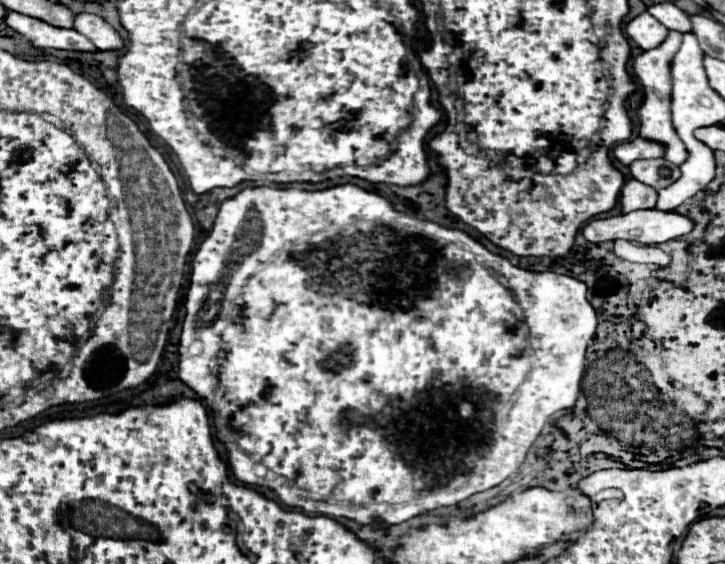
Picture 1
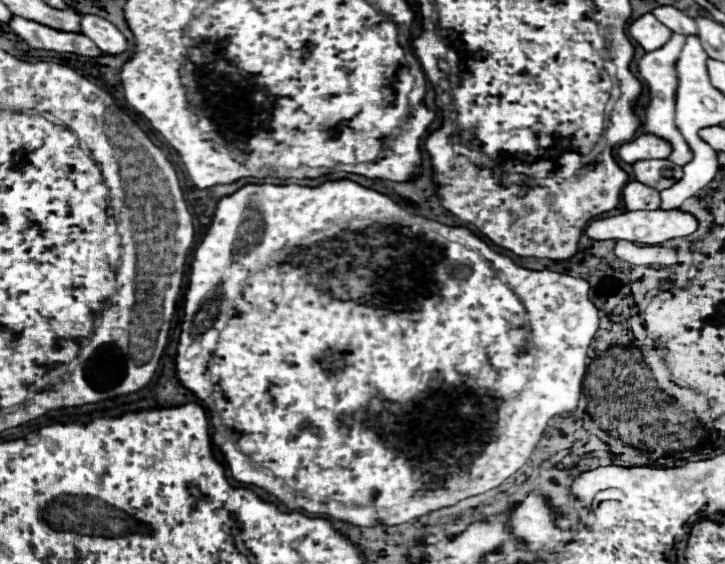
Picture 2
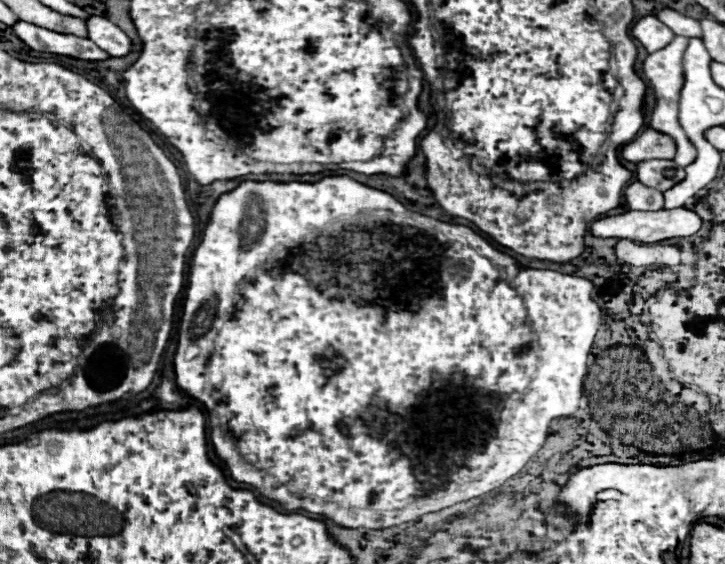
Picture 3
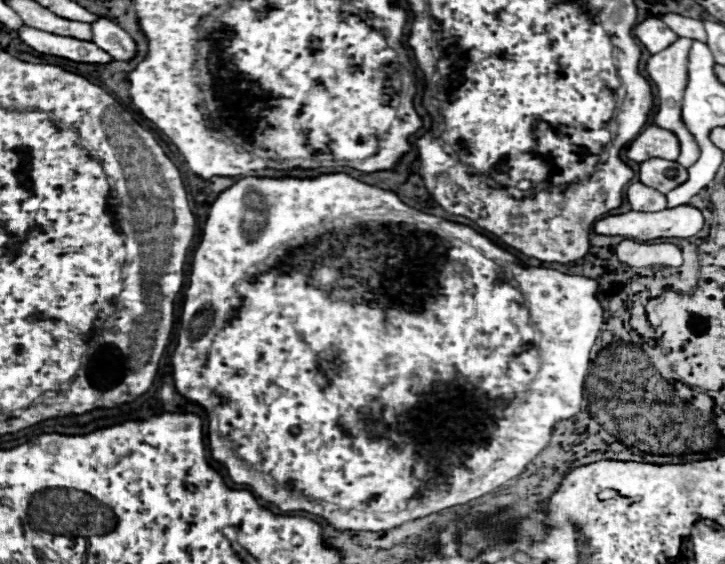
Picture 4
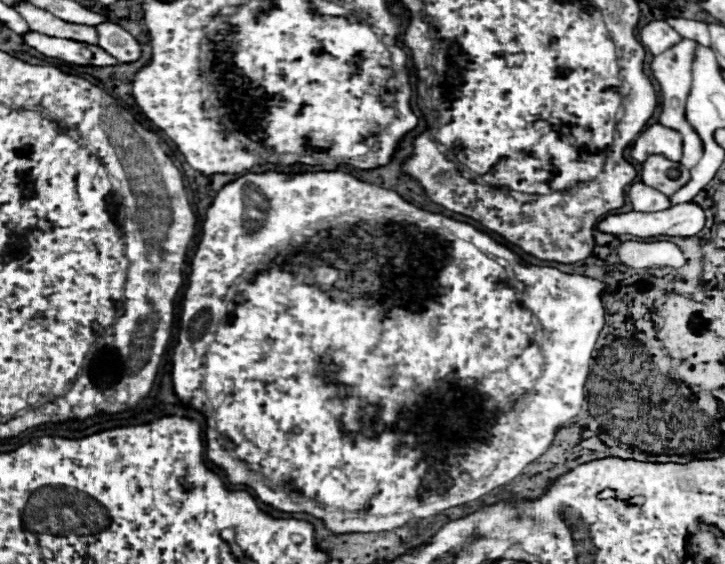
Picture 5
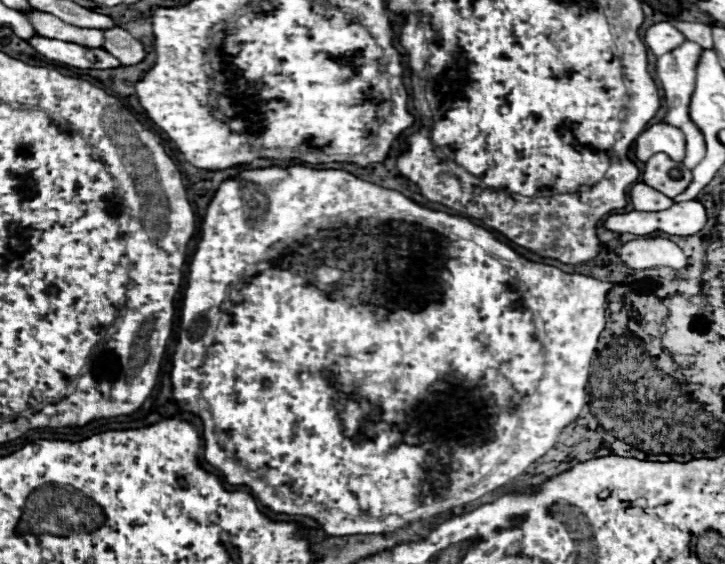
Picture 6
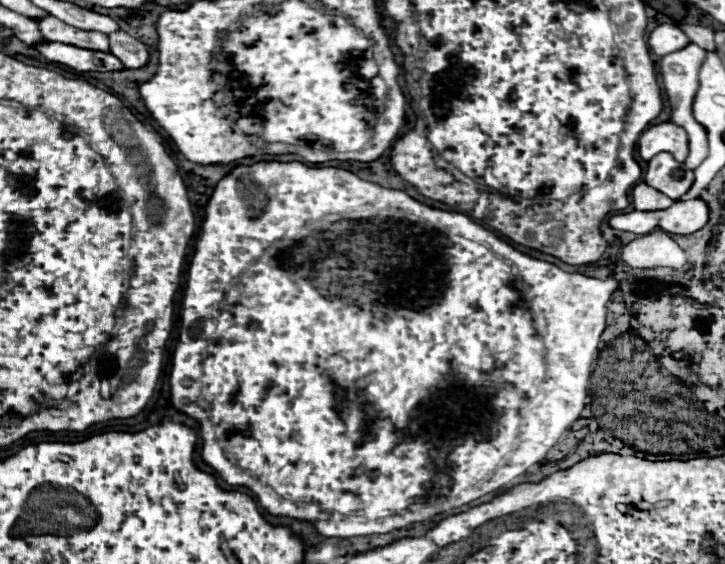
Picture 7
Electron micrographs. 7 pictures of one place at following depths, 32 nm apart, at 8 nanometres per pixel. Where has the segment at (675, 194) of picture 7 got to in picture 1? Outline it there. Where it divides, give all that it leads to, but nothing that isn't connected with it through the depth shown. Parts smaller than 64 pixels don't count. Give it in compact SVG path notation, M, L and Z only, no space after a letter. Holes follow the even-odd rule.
M660 158L660 160L636 160L636 164L630 164L630 174L638 182L652 186L654 190L668 188L680 178L680 166Z

